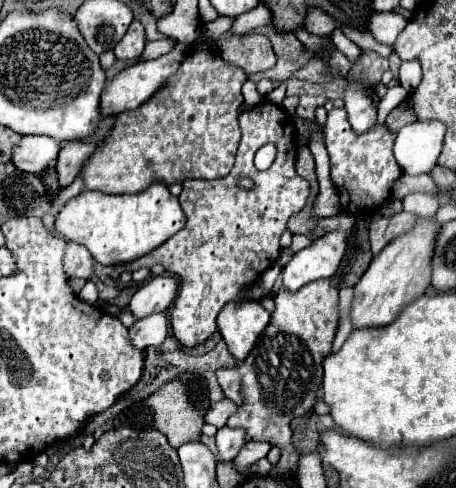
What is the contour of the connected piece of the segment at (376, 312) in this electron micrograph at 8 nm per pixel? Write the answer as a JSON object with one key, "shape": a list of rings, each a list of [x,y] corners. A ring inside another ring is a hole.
{"shape":[[[418,217],[414,231],[406,231],[406,235],[394,239],[386,251],[380,251],[380,255],[372,259],[370,267],[354,287],[354,329],[390,325],[408,303],[424,295],[430,285],[430,259],[434,255],[434,235],[438,235],[438,227],[440,225],[434,223],[434,217]]]}

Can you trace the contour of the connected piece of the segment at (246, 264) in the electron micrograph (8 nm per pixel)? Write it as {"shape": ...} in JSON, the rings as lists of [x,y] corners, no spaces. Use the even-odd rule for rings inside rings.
{"shape":[[[262,101],[260,105],[254,105],[252,109],[248,109],[240,115],[240,129],[242,129],[242,139],[238,145],[236,163],[234,163],[228,177],[214,179],[214,181],[186,179],[182,183],[184,189],[182,189],[178,199],[180,199],[180,205],[188,217],[182,231],[178,231],[174,237],[170,237],[166,243],[162,243],[154,251],[146,253],[144,257],[138,257],[130,263],[114,265],[114,271],[112,271],[112,279],[118,279],[124,271],[136,271],[140,267],[154,267],[156,263],[160,263],[166,267],[168,273],[178,275],[180,287],[178,287],[178,299],[174,299],[172,309],[170,309],[170,327],[172,327],[172,335],[184,347],[194,347],[194,345],[204,343],[216,331],[216,317],[218,317],[220,309],[228,301],[242,299],[244,297],[242,291],[246,287],[252,287],[256,283],[256,279],[278,259],[280,235],[286,229],[286,221],[288,221],[288,217],[296,215],[306,205],[306,199],[308,199],[308,187],[310,185],[294,169],[294,161],[296,161],[294,135],[296,133],[294,133],[292,117],[280,105],[274,105],[270,101]],[[266,143],[276,145],[276,149],[278,149],[276,161],[272,163],[270,169],[256,171],[254,153]],[[238,177],[252,177],[254,189],[252,191],[240,189],[236,185]]]}

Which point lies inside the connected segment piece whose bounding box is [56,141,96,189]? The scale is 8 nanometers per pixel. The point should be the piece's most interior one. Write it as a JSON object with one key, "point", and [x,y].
{"point":[71,158]}

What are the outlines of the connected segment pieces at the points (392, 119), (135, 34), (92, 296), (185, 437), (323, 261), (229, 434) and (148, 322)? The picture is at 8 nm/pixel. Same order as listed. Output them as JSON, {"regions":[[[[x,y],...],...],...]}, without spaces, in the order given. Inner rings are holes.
{"regions":[[[[411,100],[404,101],[404,103],[400,103],[396,109],[390,111],[390,115],[386,117],[386,125],[388,125],[388,129],[398,131],[398,129],[402,129],[404,125],[412,123],[414,119],[416,119],[416,115],[414,115]]],[[[132,21],[126,35],[116,43],[114,47],[114,53],[118,59],[122,61],[136,61],[140,59],[142,51],[144,51],[144,45],[146,45],[146,39],[144,39],[144,27],[140,21]]],[[[88,281],[88,283],[84,285],[84,289],[78,293],[78,299],[80,299],[80,301],[84,301],[84,303],[94,305],[94,303],[98,301],[98,291],[96,291],[96,285]]],[[[172,379],[172,381],[164,383],[158,391],[154,391],[150,397],[146,397],[146,407],[150,407],[150,411],[154,411],[154,429],[162,431],[168,437],[172,447],[180,447],[192,439],[194,441],[200,439],[200,429],[204,425],[204,413],[210,405],[208,391],[200,391],[198,401],[194,401],[194,403],[188,399],[186,391],[188,391],[188,387],[180,379]]],[[[340,213],[340,225],[334,233],[328,233],[298,251],[282,271],[284,287],[288,291],[298,291],[310,281],[334,277],[346,251],[346,231],[352,225],[354,217]]],[[[232,427],[218,429],[216,445],[218,445],[218,453],[220,453],[222,461],[232,461],[240,453],[242,445],[246,443],[244,435],[246,435],[246,431],[242,431],[242,429],[232,429]]],[[[154,313],[136,321],[130,329],[130,341],[134,347],[144,351],[150,345],[160,345],[168,335],[168,317],[166,313]]]]}

